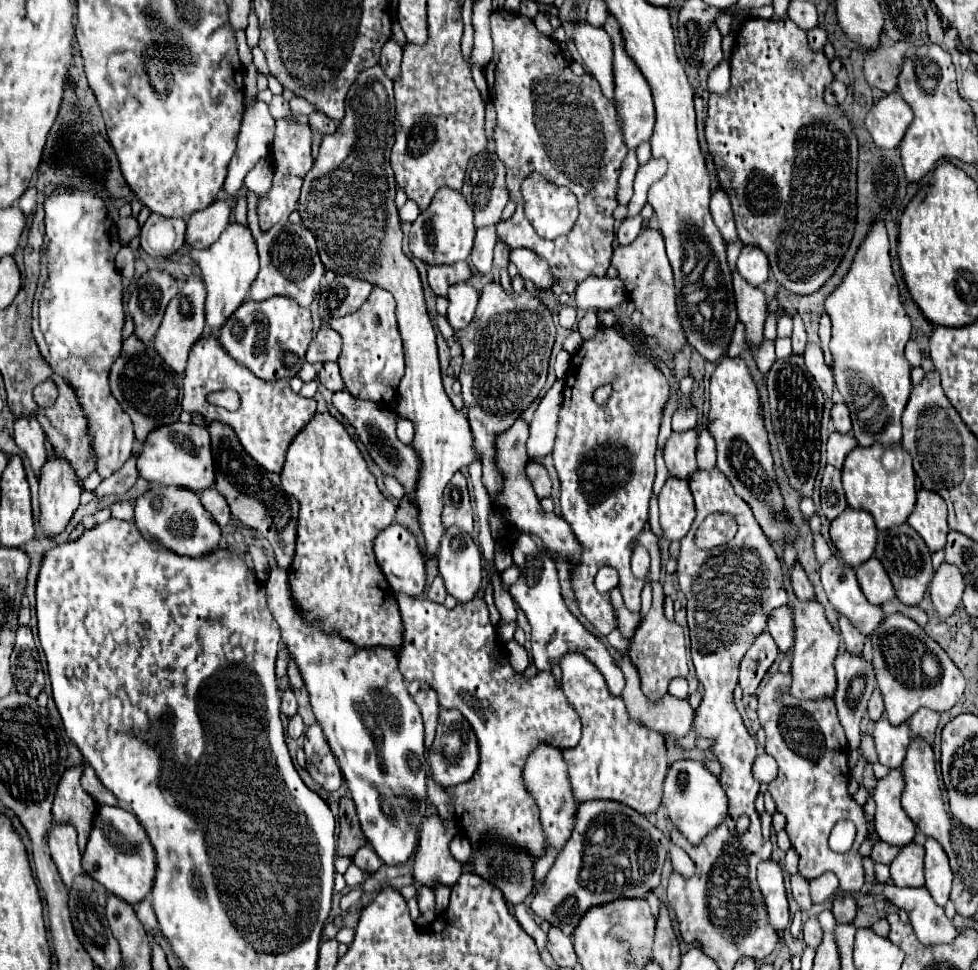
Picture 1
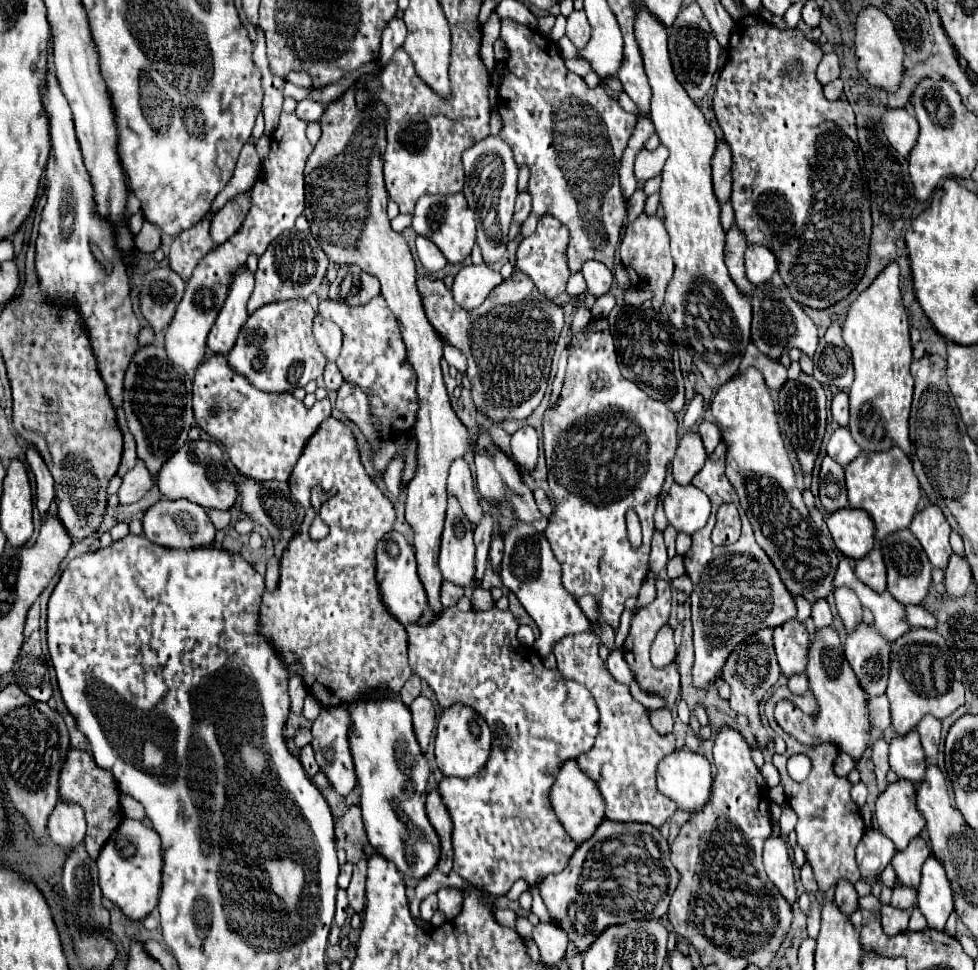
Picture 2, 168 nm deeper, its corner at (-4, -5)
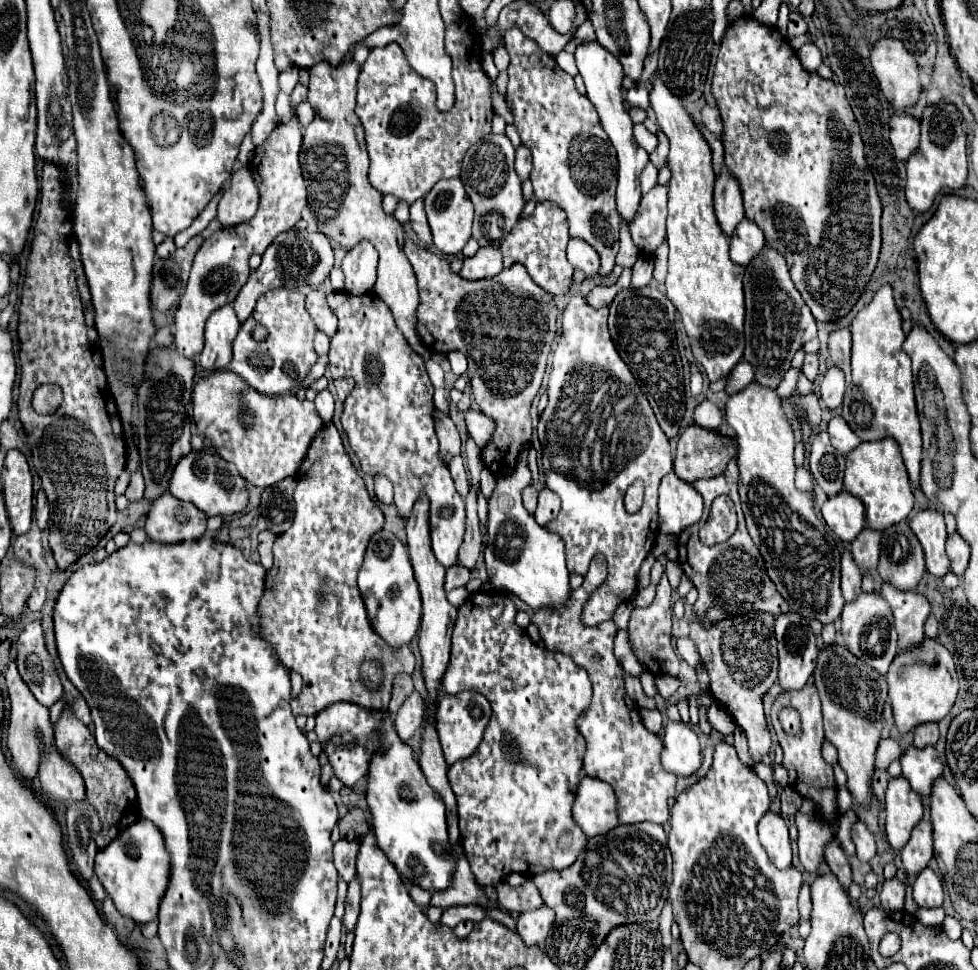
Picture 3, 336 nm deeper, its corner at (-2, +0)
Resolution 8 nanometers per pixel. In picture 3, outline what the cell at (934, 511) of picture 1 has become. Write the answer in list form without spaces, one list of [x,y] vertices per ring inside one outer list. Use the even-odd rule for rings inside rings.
[[[935,509],[919,511],[909,525],[923,545],[927,571],[935,577],[945,577],[949,573],[949,557],[945,553],[947,531],[943,525],[943,513]]]

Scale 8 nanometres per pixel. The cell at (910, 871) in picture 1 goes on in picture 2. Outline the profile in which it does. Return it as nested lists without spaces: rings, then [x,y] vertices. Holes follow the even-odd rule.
[[[917,836],[909,842],[909,846],[903,852],[897,852],[895,858],[891,860],[895,874],[903,886],[917,888],[921,882],[921,866],[929,858],[929,846],[927,842]]]

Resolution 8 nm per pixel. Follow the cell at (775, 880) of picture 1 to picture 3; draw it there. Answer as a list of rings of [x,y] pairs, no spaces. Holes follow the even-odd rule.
[[[767,811],[765,817],[761,817],[757,829],[761,845],[765,847],[771,863],[779,869],[787,869],[791,865],[791,841],[785,819],[779,813]]]

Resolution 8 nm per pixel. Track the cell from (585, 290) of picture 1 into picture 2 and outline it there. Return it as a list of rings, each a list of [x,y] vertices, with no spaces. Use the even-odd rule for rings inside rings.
[[[585,262],[583,264],[583,276],[587,280],[587,292],[595,298],[607,294],[611,290],[613,284],[613,274],[611,270],[607,270],[607,266],[599,264],[599,262]]]

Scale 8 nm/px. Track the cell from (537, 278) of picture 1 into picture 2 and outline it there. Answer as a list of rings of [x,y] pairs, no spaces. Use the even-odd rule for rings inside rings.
[[[546,214],[539,220],[531,238],[521,240],[517,248],[517,268],[523,270],[547,298],[557,298],[559,294],[565,292],[565,284],[569,278],[567,260],[565,260],[567,242],[569,242],[569,234],[565,225],[557,218]]]

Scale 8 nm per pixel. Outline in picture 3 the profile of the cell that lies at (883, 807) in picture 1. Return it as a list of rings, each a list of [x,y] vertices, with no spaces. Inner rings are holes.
[[[897,777],[889,781],[885,793],[885,825],[887,825],[887,841],[895,851],[901,851],[913,827],[923,817],[923,803],[917,793],[913,793],[909,781],[905,777]]]

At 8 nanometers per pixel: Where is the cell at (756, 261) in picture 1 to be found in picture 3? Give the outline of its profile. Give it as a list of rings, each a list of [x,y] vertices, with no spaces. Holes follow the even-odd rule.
[[[745,217],[733,231],[729,245],[731,245],[729,249],[731,261],[737,265],[747,265],[765,245],[765,237],[763,237],[763,231],[757,227],[757,223]]]

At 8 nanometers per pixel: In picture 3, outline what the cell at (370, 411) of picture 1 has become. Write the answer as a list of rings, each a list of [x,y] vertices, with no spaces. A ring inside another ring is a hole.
[[[339,377],[339,379],[333,379],[333,383],[335,383],[335,389],[337,389],[337,397],[341,401],[345,401],[345,397],[349,395],[349,389],[353,389],[353,379]]]

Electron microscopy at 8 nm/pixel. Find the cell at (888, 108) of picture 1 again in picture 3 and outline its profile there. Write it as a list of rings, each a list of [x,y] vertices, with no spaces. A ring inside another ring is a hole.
[[[901,113],[891,117],[889,127],[891,127],[889,139],[895,151],[895,157],[901,161],[907,161],[919,149],[919,121]]]

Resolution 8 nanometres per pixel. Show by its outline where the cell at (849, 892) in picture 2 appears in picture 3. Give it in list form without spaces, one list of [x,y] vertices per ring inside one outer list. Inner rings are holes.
[[[835,837],[831,839],[831,845],[827,845],[827,849],[825,849],[825,861],[827,861],[829,869],[837,875],[837,879],[843,883],[843,887],[847,889],[851,885],[851,867],[849,867],[847,855],[843,853],[843,849],[835,841]]]

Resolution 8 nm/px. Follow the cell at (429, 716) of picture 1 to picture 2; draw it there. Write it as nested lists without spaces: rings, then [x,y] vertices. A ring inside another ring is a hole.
[[[419,696],[419,698],[413,700],[413,704],[409,708],[411,708],[411,714],[413,714],[419,744],[423,748],[423,752],[427,752],[427,746],[429,746],[433,730],[435,730],[435,720],[437,720],[435,706],[433,706],[433,702],[429,698]]]

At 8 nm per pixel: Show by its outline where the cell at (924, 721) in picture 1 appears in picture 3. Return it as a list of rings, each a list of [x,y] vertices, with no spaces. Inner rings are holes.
[[[923,723],[915,729],[915,745],[917,749],[923,749],[927,745],[935,745],[939,739],[939,727],[937,723]]]

